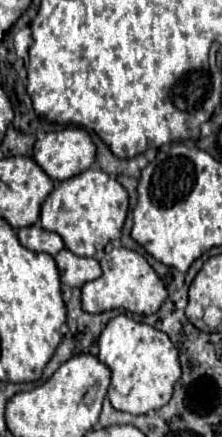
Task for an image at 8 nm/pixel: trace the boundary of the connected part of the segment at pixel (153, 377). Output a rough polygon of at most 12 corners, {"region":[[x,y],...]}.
{"region":[[128,315],[98,339],[114,409],[160,409],[180,379],[166,333]]}

